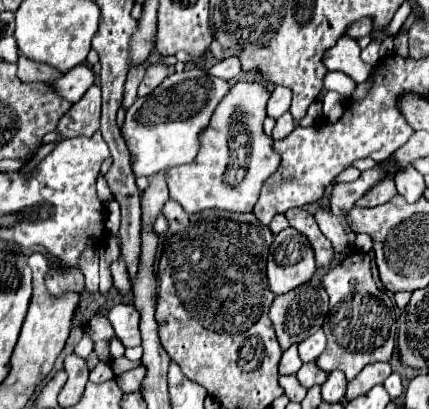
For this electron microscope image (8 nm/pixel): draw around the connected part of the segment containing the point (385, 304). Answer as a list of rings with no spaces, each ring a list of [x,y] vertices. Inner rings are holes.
[[[354,251],[344,257],[344,261],[332,265],[324,273],[324,289],[330,297],[330,311],[326,323],[322,325],[328,347],[316,359],[316,365],[326,373],[340,369],[348,381],[352,381],[364,365],[376,361],[390,361],[394,343],[396,343],[396,317],[394,317],[394,299],[392,295],[380,291],[372,279],[370,257],[362,251]],[[350,279],[356,279],[358,285],[352,287]]]

